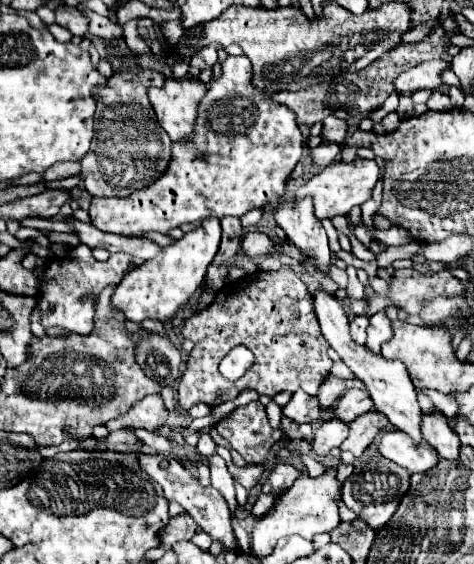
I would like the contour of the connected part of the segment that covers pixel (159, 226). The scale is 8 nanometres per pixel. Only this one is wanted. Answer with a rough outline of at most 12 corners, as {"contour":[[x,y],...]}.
{"contour":[[229,56],[165,176],[93,198],[119,236],[281,202],[295,114]]}

